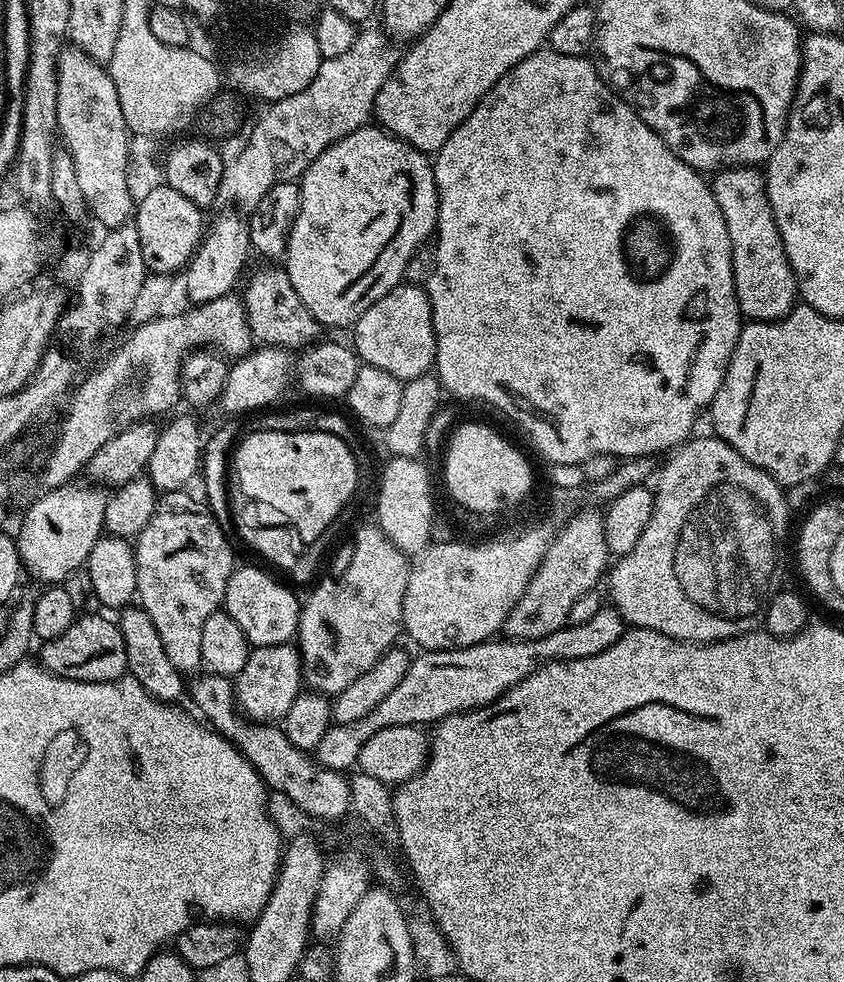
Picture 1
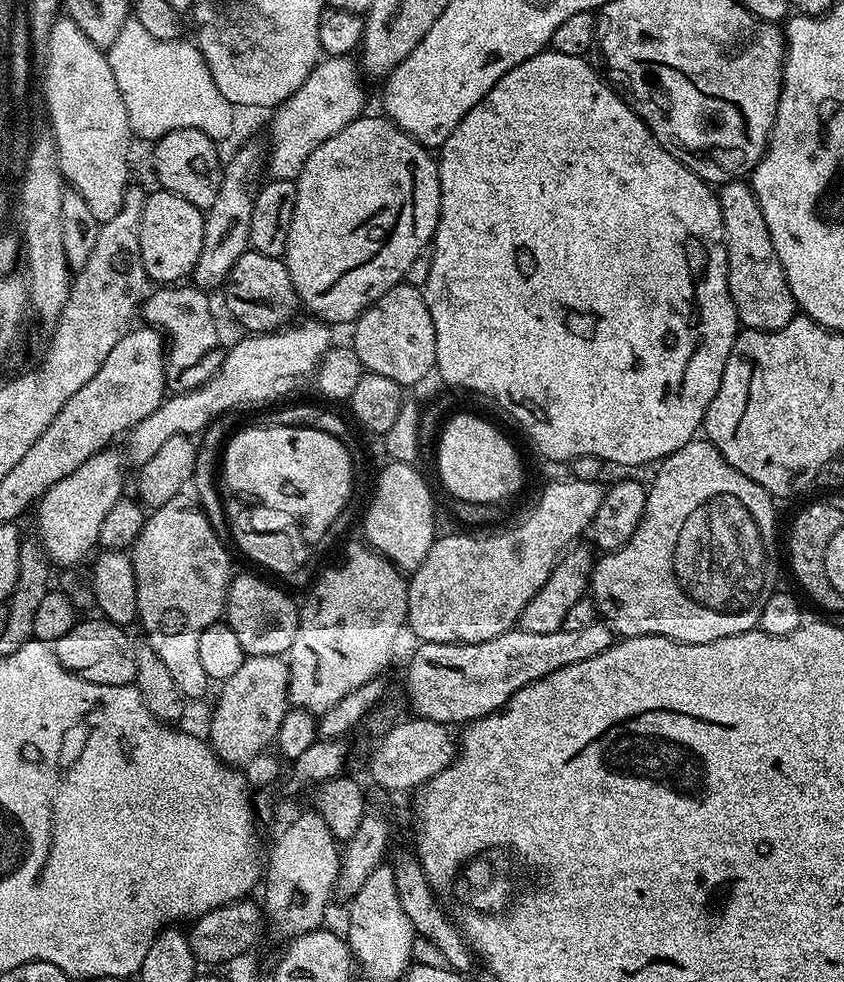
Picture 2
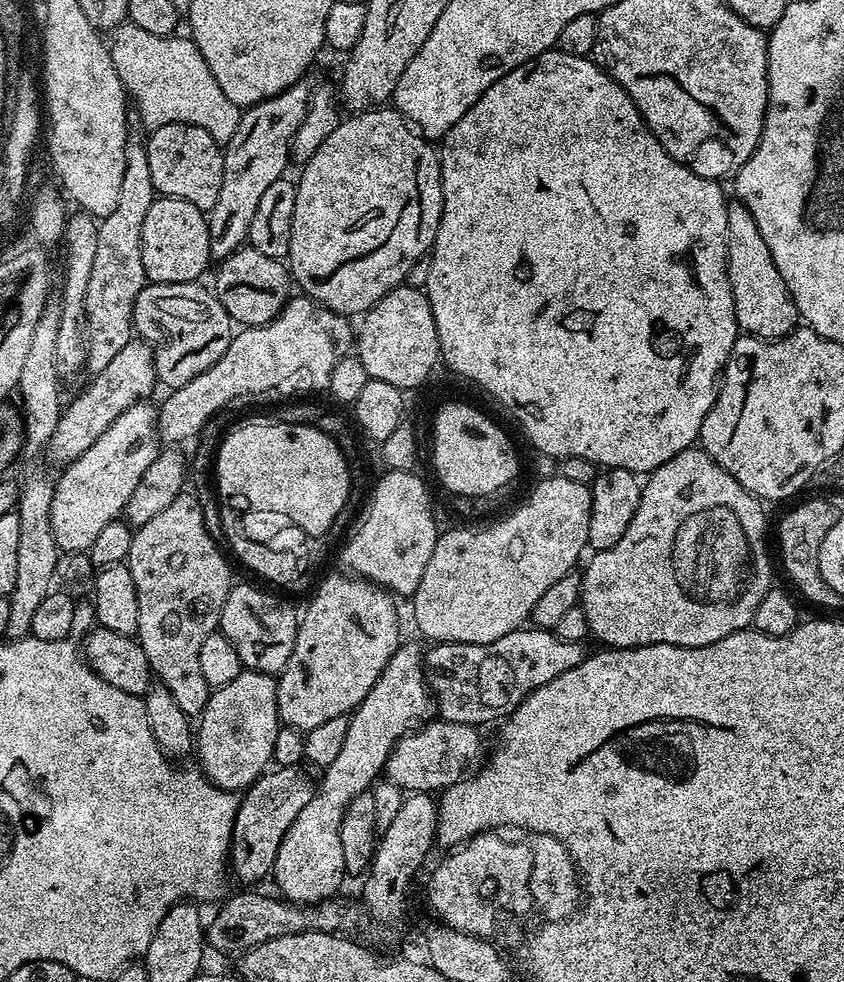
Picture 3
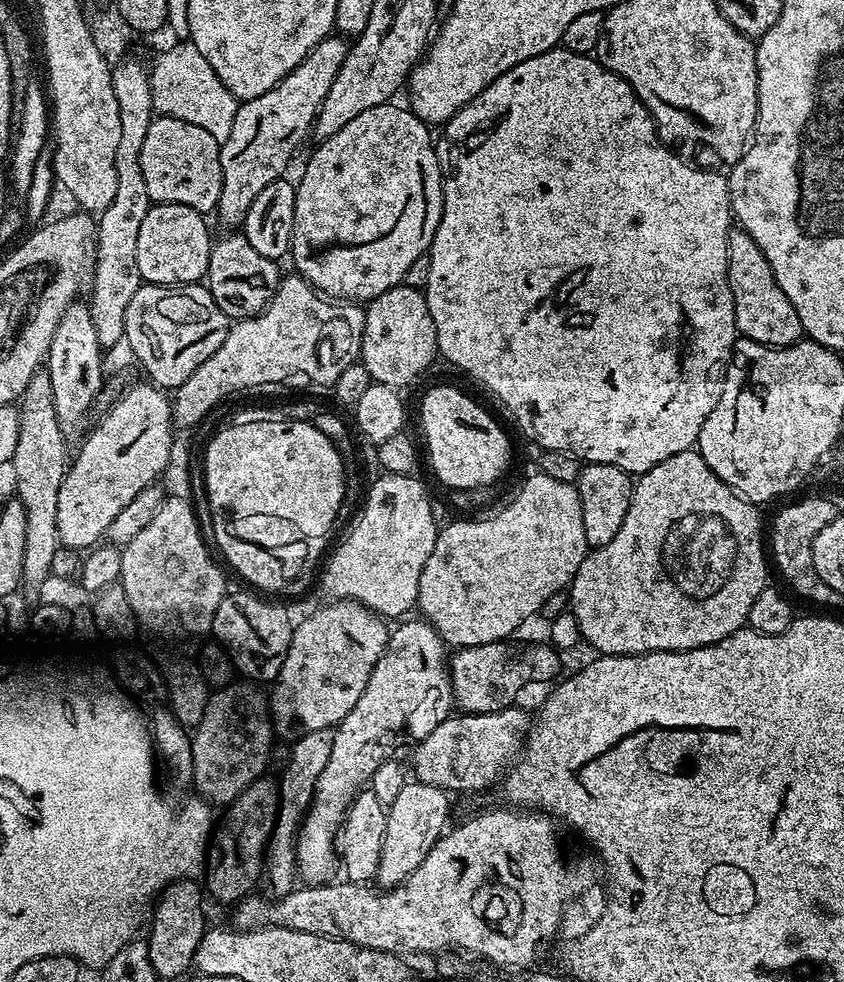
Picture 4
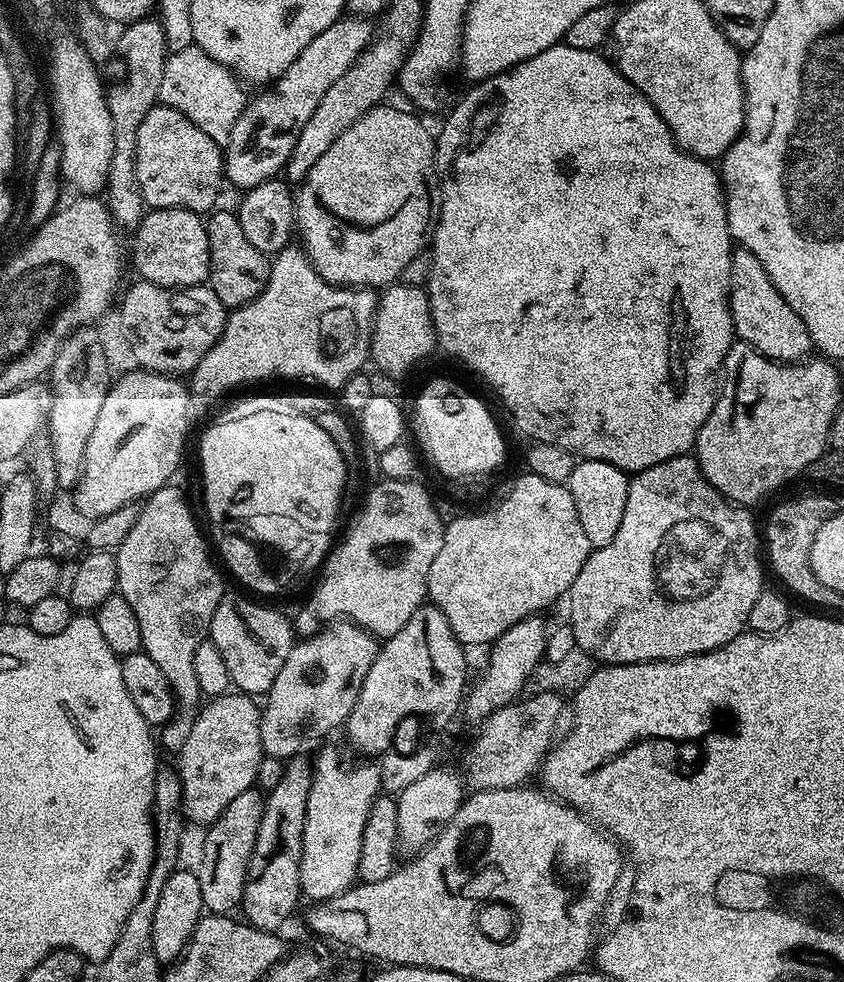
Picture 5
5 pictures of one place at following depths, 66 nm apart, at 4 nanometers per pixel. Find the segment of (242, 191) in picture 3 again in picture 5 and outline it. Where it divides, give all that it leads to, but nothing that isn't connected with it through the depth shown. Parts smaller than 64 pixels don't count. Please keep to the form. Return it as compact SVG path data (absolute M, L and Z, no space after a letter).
M351 14L335 20L290 66L282 75L263 89L261 96L256 96L245 103L234 130L230 130L228 143L223 145L224 175L229 185L247 190L262 182L279 177L288 167L294 146L298 143L298 134L302 126L310 119L310 114L318 107L318 102L326 95L326 90L350 70L364 49L374 39L374 28L367 19Z

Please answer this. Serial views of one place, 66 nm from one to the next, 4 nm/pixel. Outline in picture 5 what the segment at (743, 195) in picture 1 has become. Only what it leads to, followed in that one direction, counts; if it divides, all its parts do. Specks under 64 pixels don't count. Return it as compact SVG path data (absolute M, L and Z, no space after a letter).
M737 247L732 254L732 283L728 293L728 307L732 309L735 335L766 358L777 362L800 362L813 351L814 345L802 318L798 318L786 298L778 294L762 262L758 262L758 258L754 258L754 254L750 254L750 250L745 248Z

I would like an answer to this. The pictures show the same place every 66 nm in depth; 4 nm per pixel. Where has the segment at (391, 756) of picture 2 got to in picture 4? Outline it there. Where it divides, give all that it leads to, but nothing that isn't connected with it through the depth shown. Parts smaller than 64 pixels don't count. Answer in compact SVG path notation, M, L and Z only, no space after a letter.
M520 706L486 714L450 715L446 722L429 727L429 732L417 742L412 752L411 775L419 783L438 786L452 794L480 792L509 771L510 765L521 755L529 727L530 716Z

